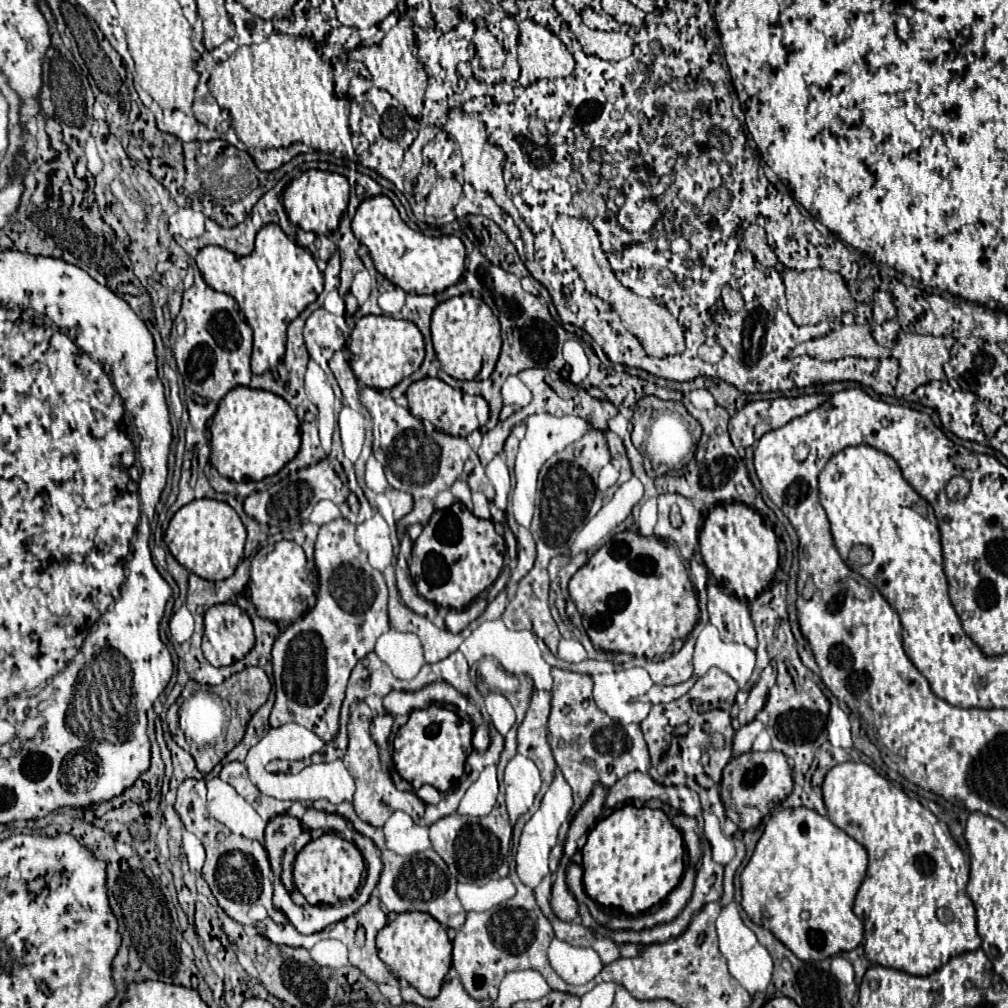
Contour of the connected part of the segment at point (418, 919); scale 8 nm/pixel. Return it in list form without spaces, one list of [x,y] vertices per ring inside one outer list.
[[[404,912],[398,914],[394,922],[388,922],[376,938],[380,960],[410,986],[414,986],[422,996],[436,998],[440,986],[452,966],[452,942],[446,934],[446,928],[436,922],[432,916],[422,912]]]

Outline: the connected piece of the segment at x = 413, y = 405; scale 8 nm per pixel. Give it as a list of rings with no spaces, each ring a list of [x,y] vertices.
[[[424,378],[424,380],[414,382],[408,388],[406,396],[410,402],[410,412],[416,418],[428,420],[434,424],[436,430],[442,430],[452,436],[464,438],[464,436],[472,434],[474,430],[480,430],[482,426],[486,426],[486,422],[490,418],[490,406],[488,406],[488,402],[484,402],[482,396],[470,396],[460,390],[454,390],[452,386],[448,386],[440,378]]]

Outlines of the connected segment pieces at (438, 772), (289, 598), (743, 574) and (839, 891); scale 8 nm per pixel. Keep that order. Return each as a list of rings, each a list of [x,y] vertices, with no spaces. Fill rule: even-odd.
[[[428,706],[414,710],[408,722],[398,730],[394,738],[394,764],[398,774],[418,790],[424,784],[434,786],[440,792],[448,792],[452,782],[464,776],[464,764],[472,752],[472,726],[460,720],[452,710]]]
[[[280,540],[272,546],[262,548],[250,570],[250,600],[256,606],[256,612],[272,622],[296,622],[310,610],[310,598],[314,596],[314,586],[308,578],[304,550],[296,542]]]
[[[720,504],[708,514],[708,518],[700,530],[700,554],[702,554],[706,568],[718,580],[718,586],[724,592],[734,594],[736,598],[748,600],[748,602],[756,600],[758,594],[764,592],[764,588],[772,582],[774,572],[778,570],[778,538],[776,538],[774,530],[770,530],[764,524],[764,518],[756,510],[752,510],[750,506],[744,506],[744,504]]]
[[[808,808],[780,810],[768,820],[750,862],[740,874],[742,908],[754,924],[770,930],[796,958],[804,962],[828,960],[858,948],[864,940],[864,924],[852,912],[852,906],[866,866],[866,848],[826,816]],[[802,912],[808,912],[810,918],[802,920]]]

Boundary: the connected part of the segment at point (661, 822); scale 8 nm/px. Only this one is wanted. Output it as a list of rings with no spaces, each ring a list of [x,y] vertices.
[[[624,806],[600,820],[582,848],[586,894],[602,906],[644,914],[660,904],[684,874],[684,842],[678,828],[662,810]]]

